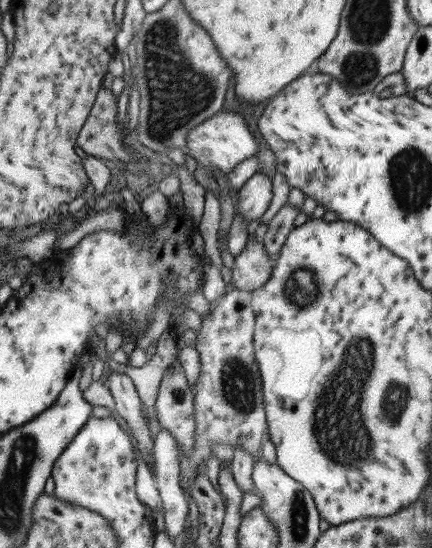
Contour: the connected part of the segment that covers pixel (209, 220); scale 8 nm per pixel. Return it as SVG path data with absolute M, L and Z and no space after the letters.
M206 189L203 194L203 213L195 231L203 240L203 256L208 258L212 265L220 271L221 258L217 246L216 230L220 220L218 200L214 197L212 190Z

